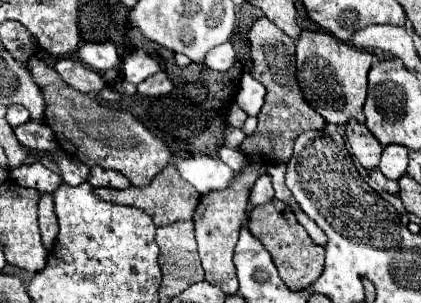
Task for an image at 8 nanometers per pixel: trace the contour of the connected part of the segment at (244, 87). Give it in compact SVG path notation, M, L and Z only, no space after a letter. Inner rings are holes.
M244 73L242 77L242 85L240 85L240 93L236 97L236 103L248 113L248 115L258 115L264 103L264 95L266 95L266 87L256 81L250 73Z

